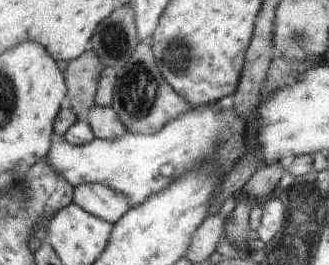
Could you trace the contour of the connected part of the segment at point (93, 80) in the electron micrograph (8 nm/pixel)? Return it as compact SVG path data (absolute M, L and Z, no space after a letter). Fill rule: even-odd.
M90 49L68 62L65 71L69 95L67 103L80 118L96 104L95 94L104 68L97 54Z

